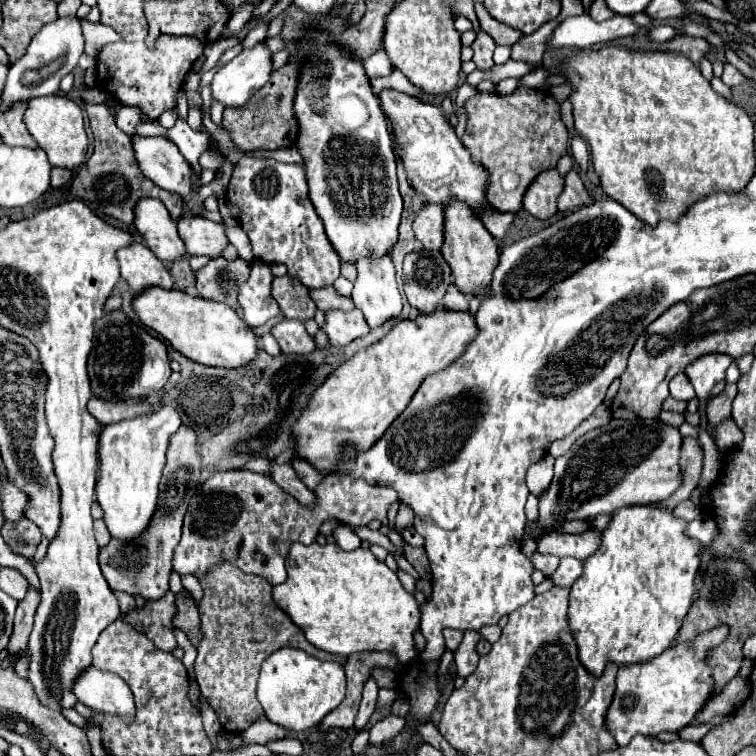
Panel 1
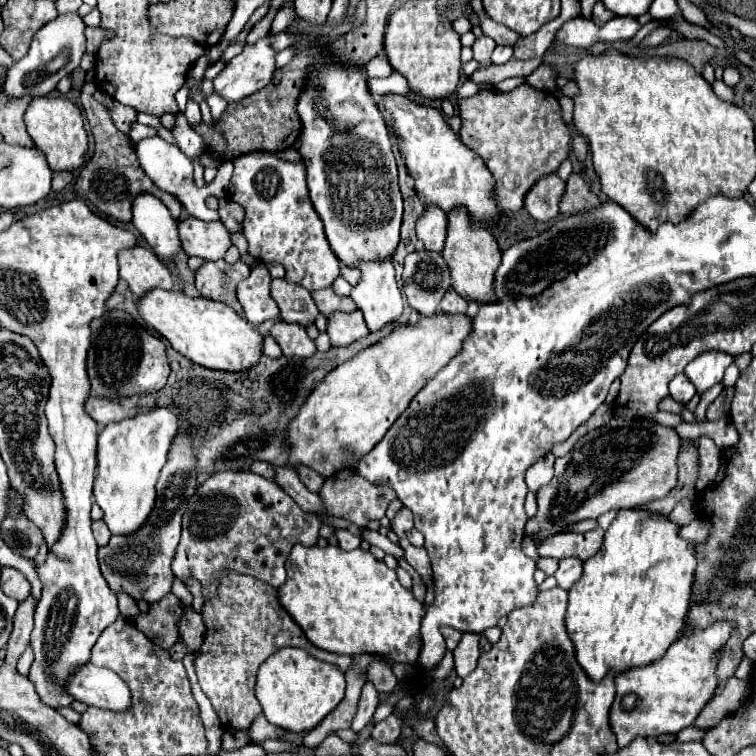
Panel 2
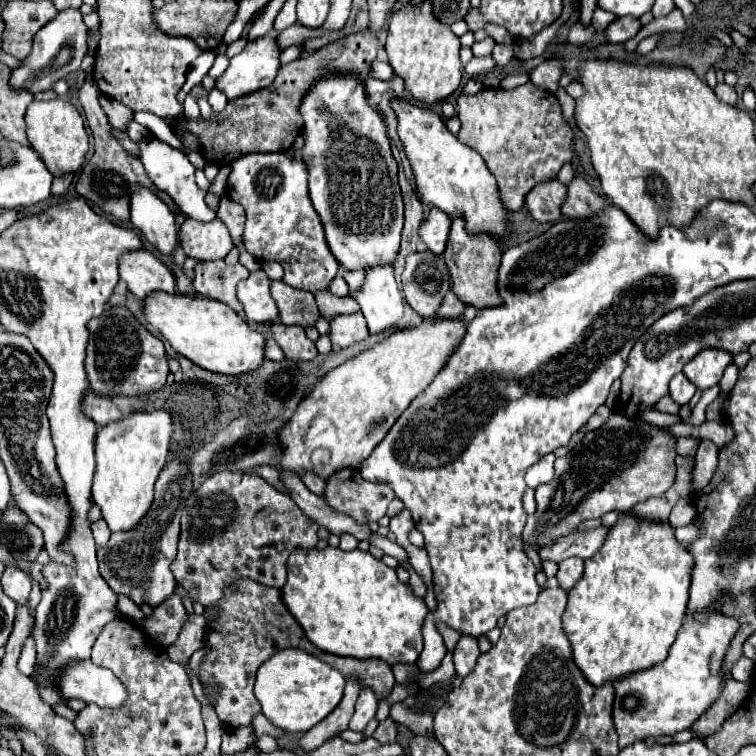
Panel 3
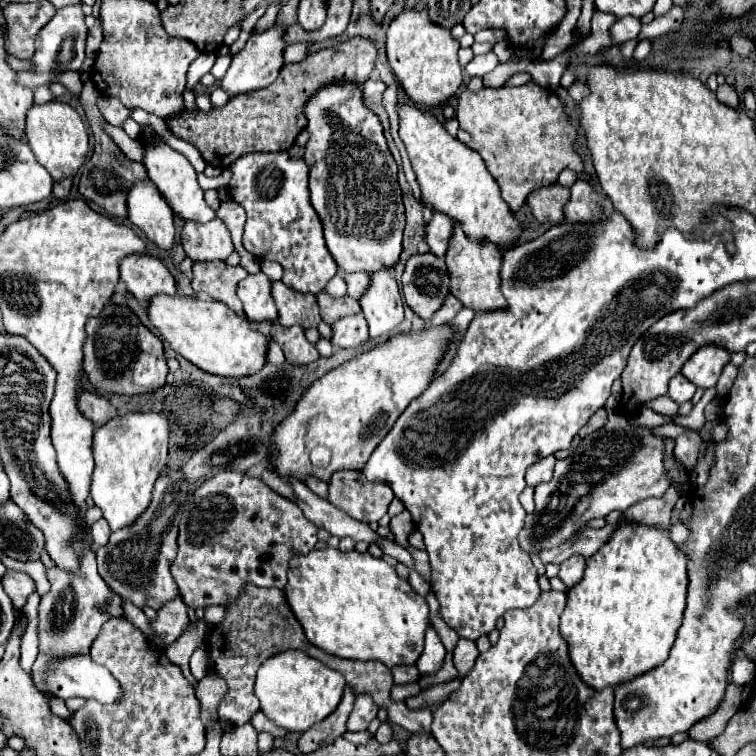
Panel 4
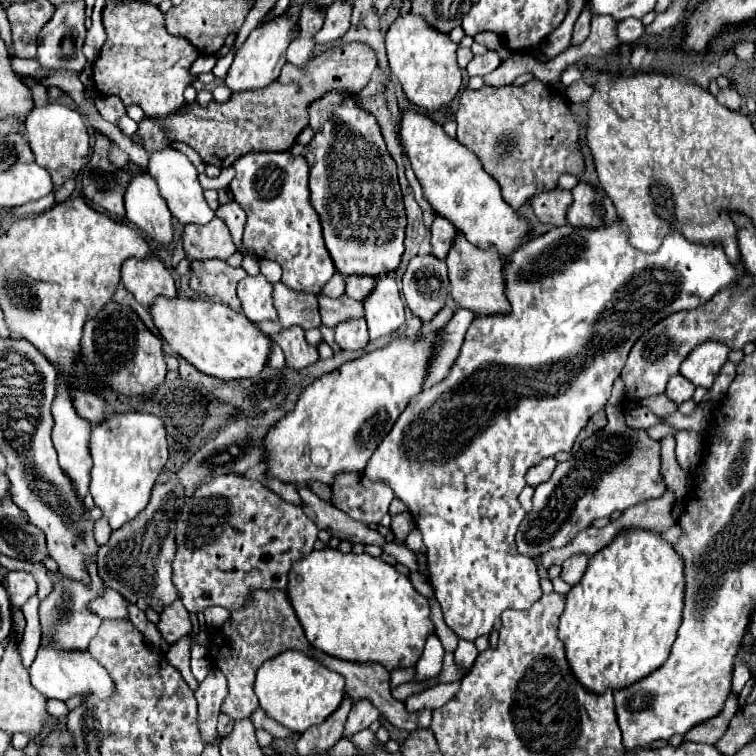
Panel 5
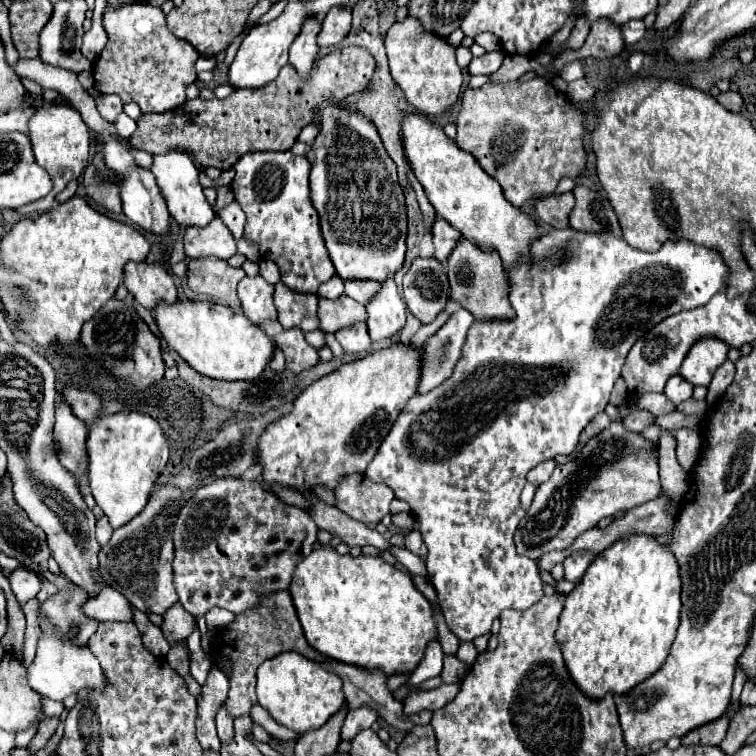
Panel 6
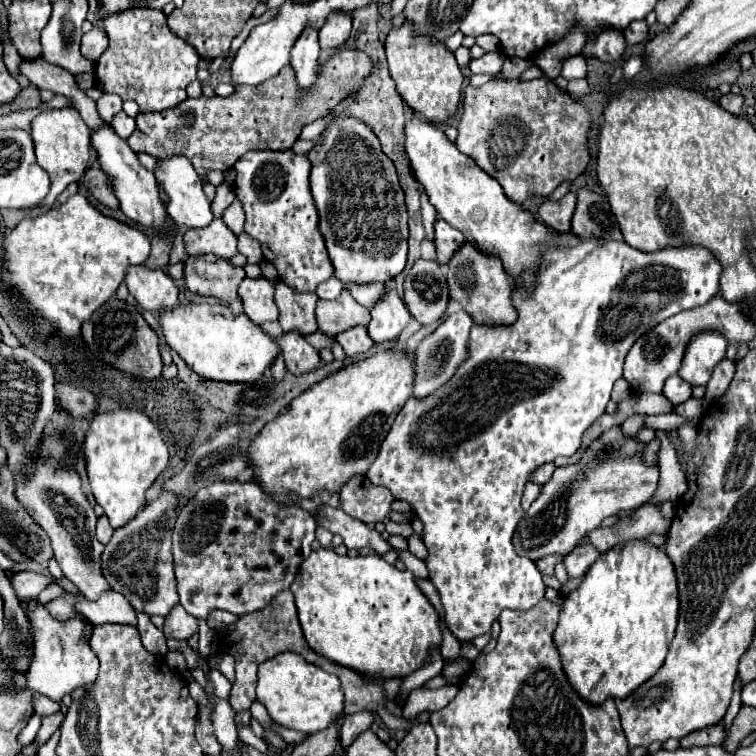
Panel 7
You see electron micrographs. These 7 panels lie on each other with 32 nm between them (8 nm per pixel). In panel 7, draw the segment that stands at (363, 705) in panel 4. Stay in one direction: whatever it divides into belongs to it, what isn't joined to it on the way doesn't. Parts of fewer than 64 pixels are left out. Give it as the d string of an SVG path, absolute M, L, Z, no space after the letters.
M366 710L346 716L346 718L344 718L344 724L342 724L342 728L340 728L340 746L342 746L344 750L348 750L348 746L356 740L356 736L358 736L360 732L364 732L364 730L370 728L372 720L374 720L372 712L366 712Z

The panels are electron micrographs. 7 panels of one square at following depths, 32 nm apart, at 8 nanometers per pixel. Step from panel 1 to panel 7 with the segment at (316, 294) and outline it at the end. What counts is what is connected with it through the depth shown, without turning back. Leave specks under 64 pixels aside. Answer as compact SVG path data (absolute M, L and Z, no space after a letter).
M344 290L336 300L318 300L316 322L318 330L328 336L338 336L346 328L366 326L370 320L370 310L360 306L348 290Z

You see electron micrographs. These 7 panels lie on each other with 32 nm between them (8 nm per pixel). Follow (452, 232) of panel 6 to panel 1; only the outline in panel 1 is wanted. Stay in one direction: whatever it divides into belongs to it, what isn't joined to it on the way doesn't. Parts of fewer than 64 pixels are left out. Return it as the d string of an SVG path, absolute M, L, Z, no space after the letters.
M426 204L414 220L414 234L428 250L440 250L444 242L444 208Z

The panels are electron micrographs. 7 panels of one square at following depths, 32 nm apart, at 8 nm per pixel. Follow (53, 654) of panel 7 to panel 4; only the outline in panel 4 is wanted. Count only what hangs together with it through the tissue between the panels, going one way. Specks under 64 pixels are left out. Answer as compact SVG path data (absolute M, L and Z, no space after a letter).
M40 652L34 666L32 666L30 676L42 694L48 694L48 696L54 696L60 700L80 696L84 700L92 698L102 704L114 704L122 696L120 684L114 680L114 676L104 666L92 662L90 656L62 656L60 658L60 656Z

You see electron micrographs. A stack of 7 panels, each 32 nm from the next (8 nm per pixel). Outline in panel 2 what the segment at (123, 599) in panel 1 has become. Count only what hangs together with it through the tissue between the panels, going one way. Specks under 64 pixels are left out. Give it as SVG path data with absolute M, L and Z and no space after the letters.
M118 594L118 608L120 608L120 614L124 618L134 618L134 616L140 614L138 604L132 598L128 598L126 594Z

